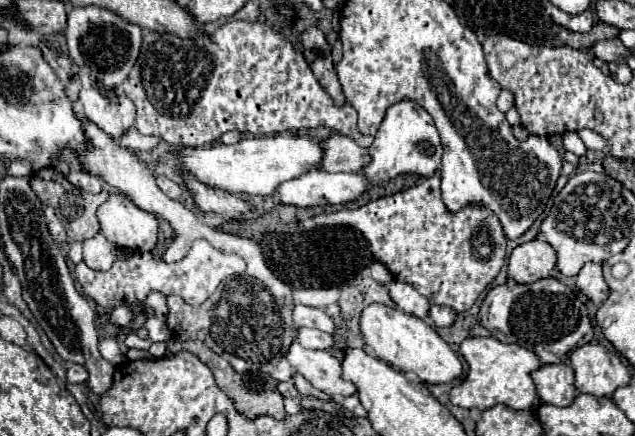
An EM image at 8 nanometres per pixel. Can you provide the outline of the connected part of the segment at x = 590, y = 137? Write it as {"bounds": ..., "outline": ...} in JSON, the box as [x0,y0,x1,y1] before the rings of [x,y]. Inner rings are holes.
{"bounds":[578,130,608,154],"outline":[[[578,130],[578,136],[580,136],[580,140],[584,142],[584,146],[586,146],[590,152],[596,152],[596,154],[606,154],[606,152],[608,152],[606,142],[604,142],[602,136],[598,136],[596,132]]]}

